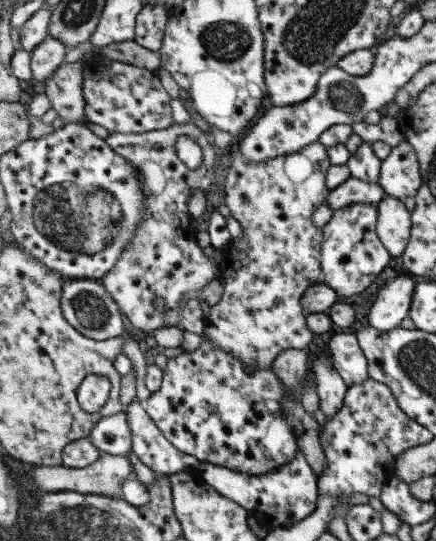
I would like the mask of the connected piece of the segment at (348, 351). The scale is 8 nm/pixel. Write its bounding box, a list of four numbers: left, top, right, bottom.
[325,332,367,387]

